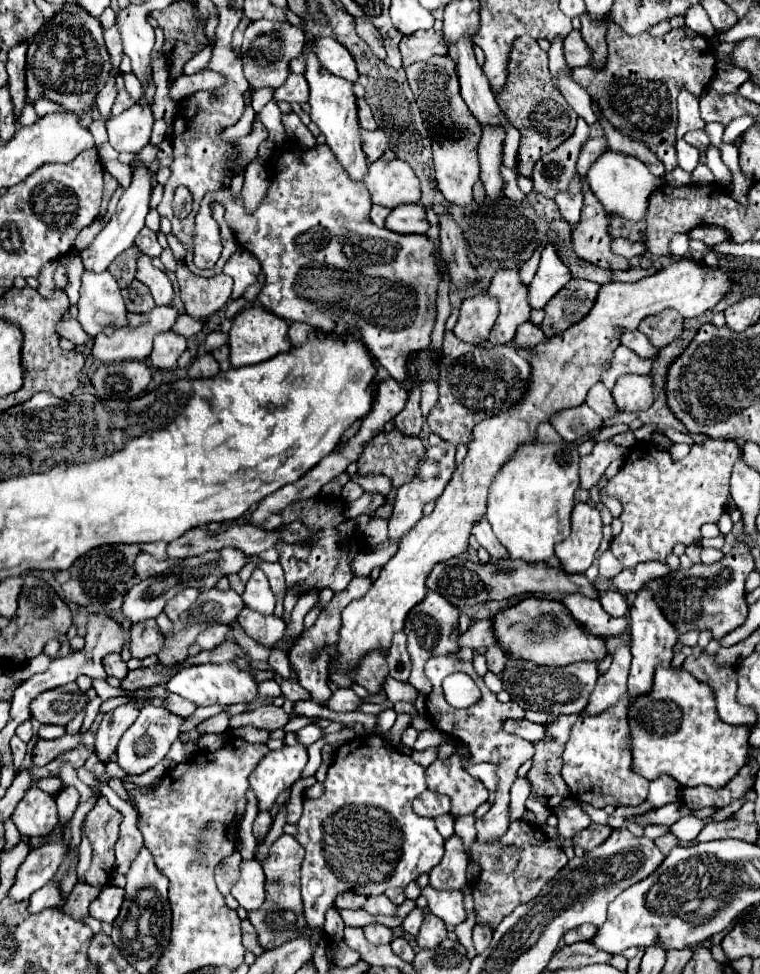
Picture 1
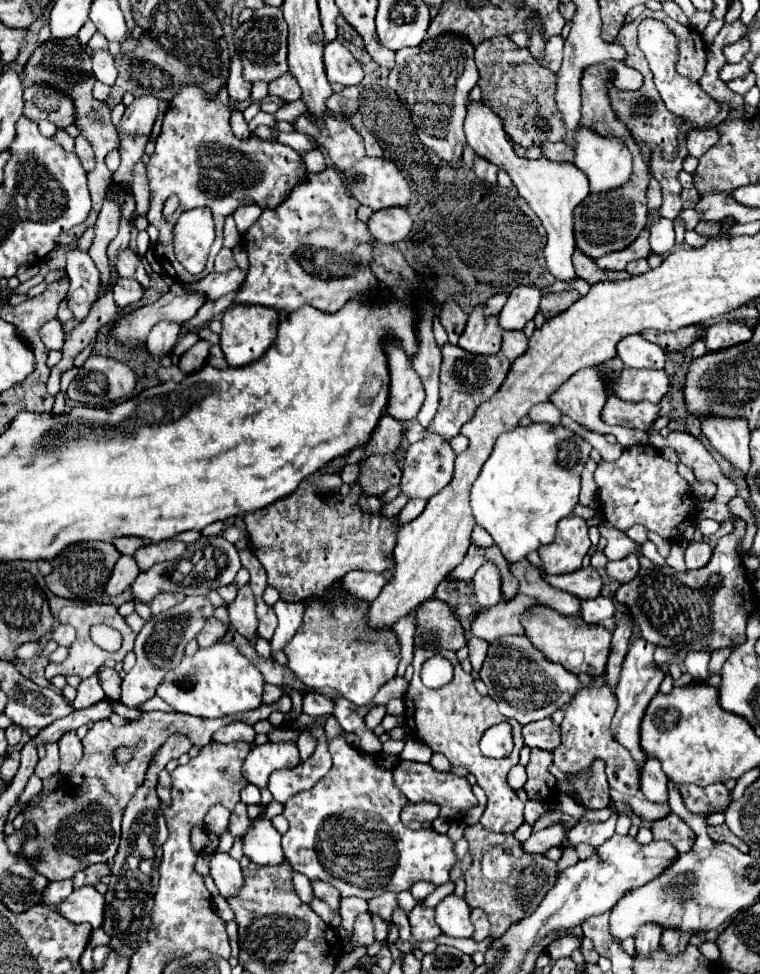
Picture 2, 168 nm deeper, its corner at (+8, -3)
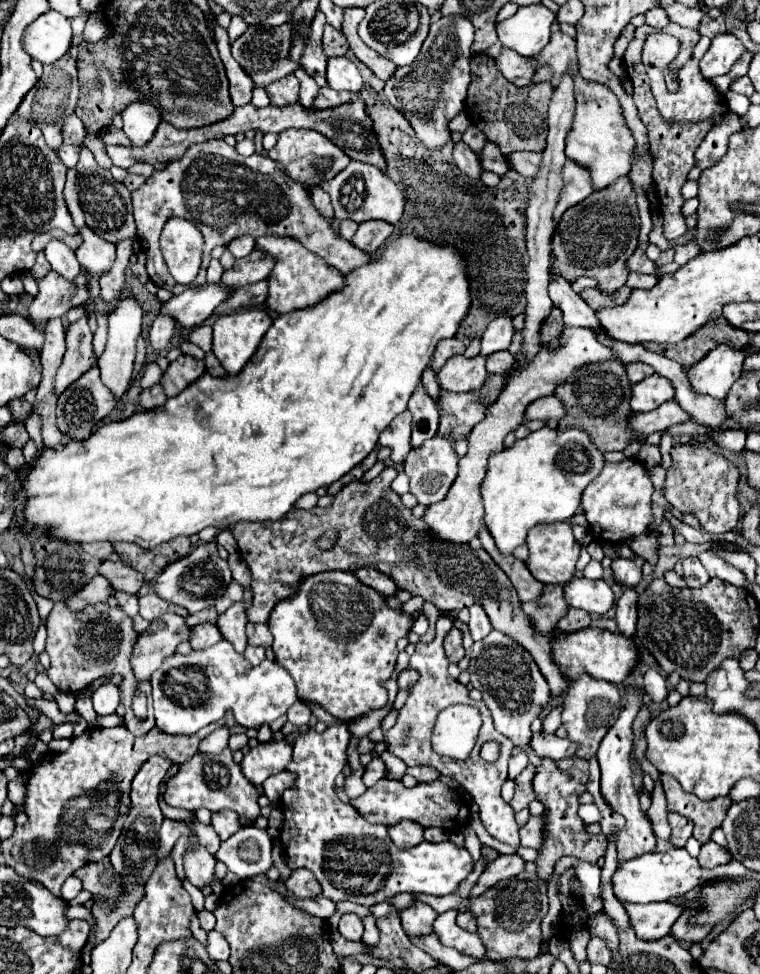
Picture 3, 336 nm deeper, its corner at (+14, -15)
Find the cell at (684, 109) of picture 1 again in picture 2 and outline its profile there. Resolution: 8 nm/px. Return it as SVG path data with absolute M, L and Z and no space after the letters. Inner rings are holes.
M644 18L638 26L638 46L640 50L646 54L650 68L654 72L654 84L666 104L666 108L670 112L674 112L680 118L686 118L694 124L702 124L708 126L708 122L718 114L718 102L714 98L710 98L702 86L698 82L692 82L690 78L684 78L676 72L676 58L678 58L678 40L676 36L670 32L670 28L654 18Z

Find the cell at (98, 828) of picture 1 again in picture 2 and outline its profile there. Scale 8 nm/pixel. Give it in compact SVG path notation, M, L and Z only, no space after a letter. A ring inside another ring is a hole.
M284 694L274 706L262 704L262 708L256 708L254 712L242 712L234 716L222 716L214 720L202 720L194 716L182 716L176 712L144 712L138 718L130 720L124 726L112 726L110 720L98 720L84 736L84 758L78 766L74 766L62 782L60 788L46 792L40 796L40 800L24 810L24 826L32 824L36 828L36 836L30 836L24 840L22 856L30 866L34 866L36 872L44 874L48 880L66 880L72 878L78 870L96 864L96 862L108 862L116 856L116 848L120 842L120 822L126 804L130 802L132 794L136 792L138 784L142 784L142 776L146 774L146 768L154 756L154 750L164 744L164 740L170 734L186 734L190 736L192 746L202 748L208 742L212 742L212 734L236 720L242 720L246 724L256 724L258 720L268 720L272 708L280 712L288 712L292 706L292 700L288 694ZM118 748L130 748L132 758L124 764L116 762L116 750Z

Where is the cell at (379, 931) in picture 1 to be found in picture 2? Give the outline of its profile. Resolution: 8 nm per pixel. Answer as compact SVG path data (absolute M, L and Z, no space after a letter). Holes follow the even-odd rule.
M362 912L356 916L356 922L354 922L354 938L344 946L346 946L346 950L350 950L350 948L358 948L358 946L370 946L372 942L374 942L372 916L368 912Z

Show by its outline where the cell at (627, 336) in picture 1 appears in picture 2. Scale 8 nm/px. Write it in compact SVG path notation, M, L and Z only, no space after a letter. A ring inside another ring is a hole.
M626 336L618 344L618 356L628 368L656 368L662 370L666 356L662 356L662 348L644 340L642 336Z

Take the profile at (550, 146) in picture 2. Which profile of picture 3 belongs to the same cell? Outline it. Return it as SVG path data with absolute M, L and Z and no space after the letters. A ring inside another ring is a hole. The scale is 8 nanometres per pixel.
M516 152L508 156L510 166L522 174L524 178L536 176L536 168L540 168L540 154L538 152Z

